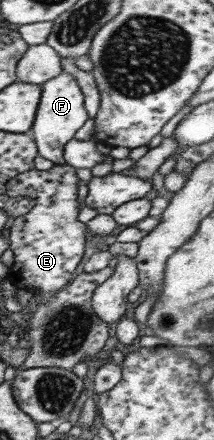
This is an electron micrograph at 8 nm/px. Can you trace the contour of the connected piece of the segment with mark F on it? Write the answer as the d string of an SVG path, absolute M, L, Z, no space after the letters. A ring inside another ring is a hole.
M62 71L57 77L49 79L41 87L41 98L37 107L35 122L33 123L33 135L41 157L49 159L54 164L65 164L64 147L73 139L75 133L80 130L88 120L88 114L84 107L84 94L78 85L75 76L67 71Z

